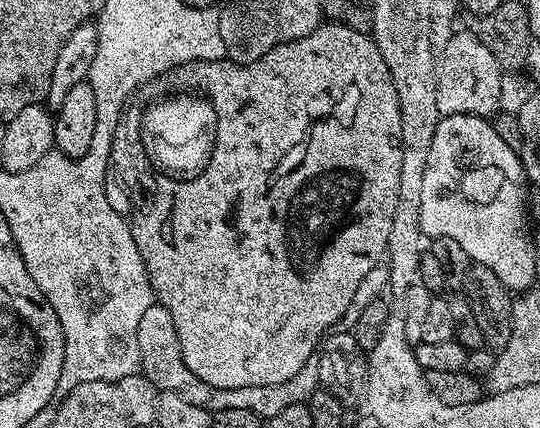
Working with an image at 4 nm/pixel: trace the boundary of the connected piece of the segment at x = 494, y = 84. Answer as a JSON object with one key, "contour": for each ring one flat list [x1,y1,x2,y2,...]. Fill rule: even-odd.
{"contour":[[454,31,437,62,437,101,442,117,480,116,489,118,500,109,500,86,503,69,495,62,495,54,479,42,472,31]]}

